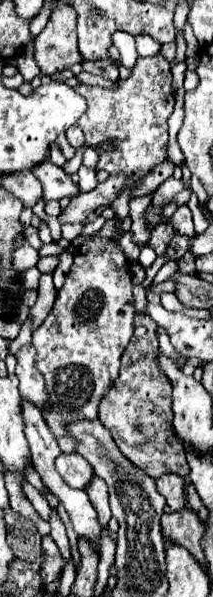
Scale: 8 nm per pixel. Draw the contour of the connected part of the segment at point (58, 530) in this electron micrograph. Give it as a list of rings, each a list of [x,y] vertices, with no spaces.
[[[51,508],[51,514],[49,514],[49,526],[51,526],[51,538],[57,542],[65,562],[71,558],[71,550],[69,550],[69,538],[67,538],[67,532],[65,532],[65,524],[61,522],[59,514],[57,514],[57,508]]]

